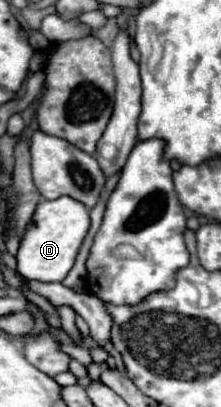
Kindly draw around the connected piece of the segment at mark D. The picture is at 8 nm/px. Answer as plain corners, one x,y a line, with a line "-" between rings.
58,197
54,201
40,201
32,221
20,237
18,249
18,273
26,279
36,281
64,281
74,265
78,249
88,233
90,215
88,209
70,197

